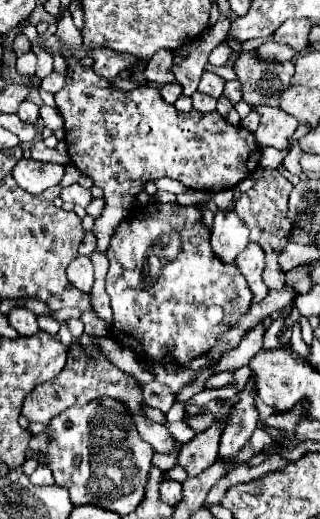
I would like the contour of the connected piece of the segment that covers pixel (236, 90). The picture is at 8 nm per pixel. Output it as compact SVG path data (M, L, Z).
M230 80L230 82L226 82L224 96L226 96L232 104L238 104L238 102L242 100L242 84L240 84L238 80Z

